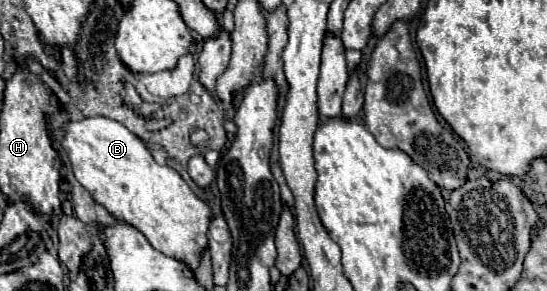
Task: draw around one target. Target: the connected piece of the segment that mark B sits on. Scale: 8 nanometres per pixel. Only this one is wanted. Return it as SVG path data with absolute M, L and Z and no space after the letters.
M96 116L70 122L62 146L68 150L76 180L92 192L112 216L136 226L164 256L172 256L198 270L202 254L208 246L206 232L212 212L182 176L168 164L158 164L144 142L116 120Z

